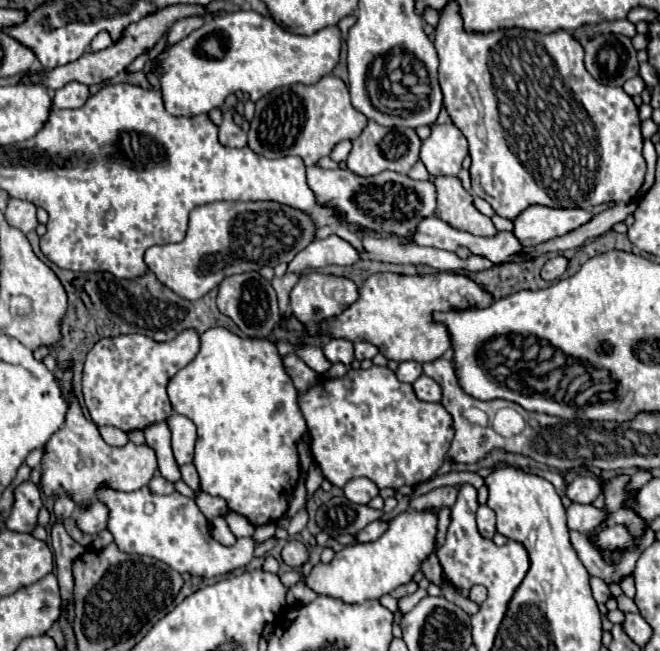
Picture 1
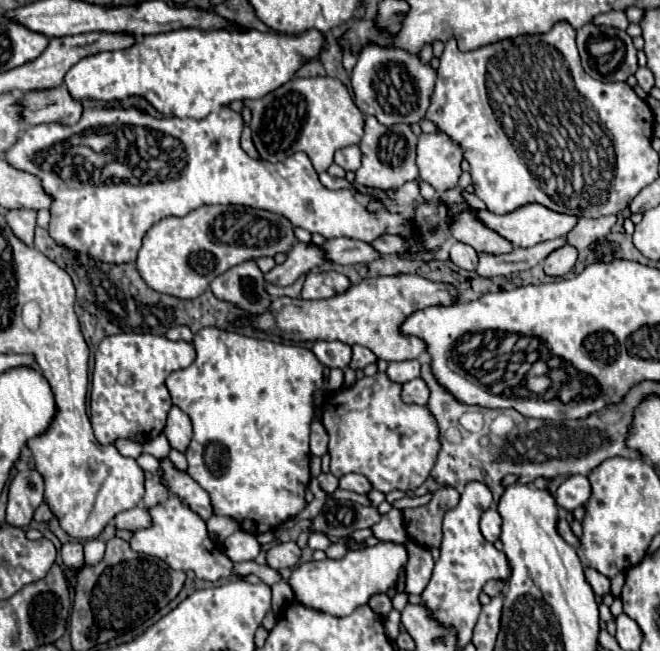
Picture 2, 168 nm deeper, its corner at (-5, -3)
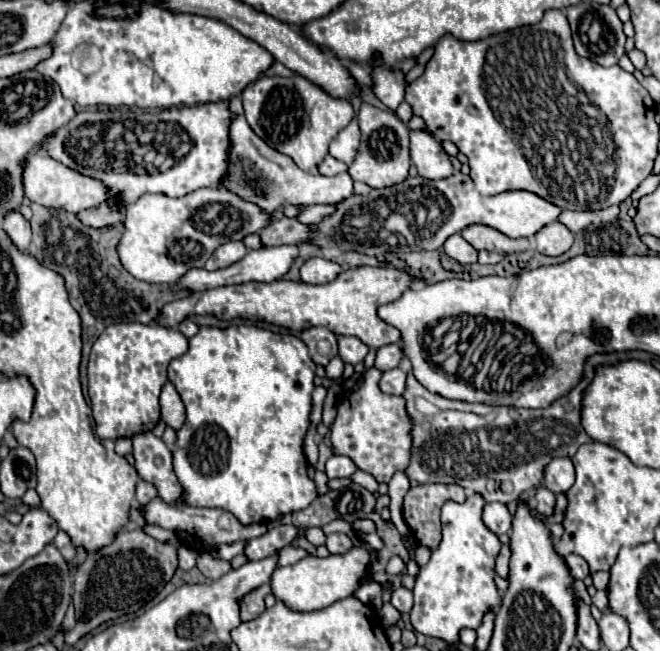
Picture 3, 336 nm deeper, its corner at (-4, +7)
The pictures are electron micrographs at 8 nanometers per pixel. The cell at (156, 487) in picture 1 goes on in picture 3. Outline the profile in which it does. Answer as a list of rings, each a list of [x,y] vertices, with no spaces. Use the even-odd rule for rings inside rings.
[[[148,481],[136,483],[136,499],[138,499],[140,505],[148,505],[156,497],[158,497],[158,491],[156,491],[154,485],[148,485]]]

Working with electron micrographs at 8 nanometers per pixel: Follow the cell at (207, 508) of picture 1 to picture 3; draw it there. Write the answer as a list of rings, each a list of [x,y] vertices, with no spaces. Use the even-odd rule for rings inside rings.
[[[140,433],[132,437],[132,447],[138,475],[158,489],[158,497],[164,503],[176,503],[182,489],[172,469],[168,445],[152,433]]]

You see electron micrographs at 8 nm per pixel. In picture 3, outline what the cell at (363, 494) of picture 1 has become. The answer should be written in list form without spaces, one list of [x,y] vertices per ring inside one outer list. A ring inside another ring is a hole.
[[[332,455],[328,461],[326,461],[326,475],[330,479],[334,477],[350,477],[352,473],[356,471],[356,465],[350,457],[344,457],[344,455]]]

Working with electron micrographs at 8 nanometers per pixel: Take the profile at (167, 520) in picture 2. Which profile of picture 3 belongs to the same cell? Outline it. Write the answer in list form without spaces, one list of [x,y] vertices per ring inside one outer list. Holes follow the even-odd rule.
[[[291,545],[283,548],[279,552],[279,557],[278,557],[278,565],[277,566],[288,566],[296,563],[300,559],[306,557],[308,553],[301,549],[301,548],[295,548]]]

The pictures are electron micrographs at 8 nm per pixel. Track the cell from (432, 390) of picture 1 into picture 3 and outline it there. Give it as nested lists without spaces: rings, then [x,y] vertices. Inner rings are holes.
[[[402,369],[384,371],[380,377],[380,391],[386,395],[402,395],[406,387],[406,373]]]

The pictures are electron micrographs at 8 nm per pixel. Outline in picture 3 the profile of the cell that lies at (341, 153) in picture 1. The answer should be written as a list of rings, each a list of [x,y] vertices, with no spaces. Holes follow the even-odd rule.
[[[352,119],[350,125],[346,129],[342,129],[332,145],[330,145],[330,155],[346,165],[350,165],[356,157],[356,149],[358,149],[358,143],[360,143],[360,129],[358,129],[358,121]]]

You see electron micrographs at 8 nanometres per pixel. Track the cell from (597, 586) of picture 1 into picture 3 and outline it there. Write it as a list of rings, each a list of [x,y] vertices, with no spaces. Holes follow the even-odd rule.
[[[568,555],[568,557],[564,557],[564,563],[566,563],[568,571],[570,571],[570,577],[574,577],[574,579],[584,579],[584,577],[590,575],[588,573],[588,563],[582,557]]]

